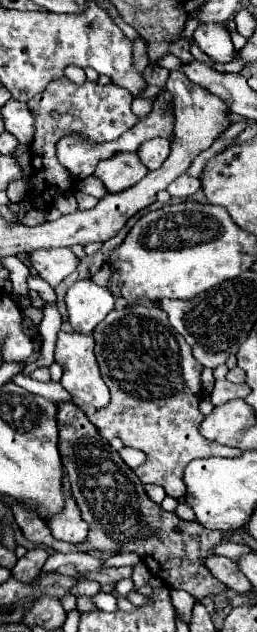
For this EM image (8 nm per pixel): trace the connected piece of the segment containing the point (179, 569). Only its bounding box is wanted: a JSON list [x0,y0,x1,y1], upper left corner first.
[56,402,226,600]

